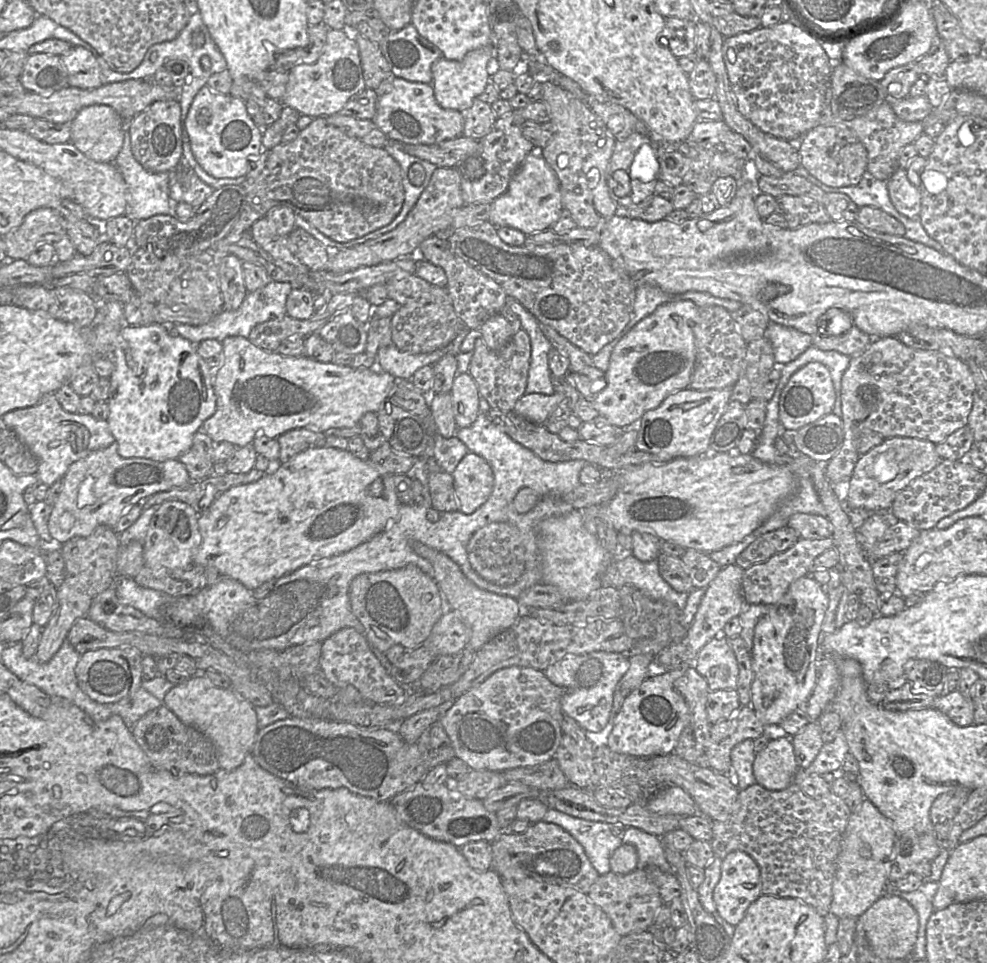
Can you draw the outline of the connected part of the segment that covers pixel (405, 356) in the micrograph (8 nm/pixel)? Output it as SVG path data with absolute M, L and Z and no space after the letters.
M464 328L446 347L427 354L411 354L401 351L394 344L382 346L377 354L377 368L394 378L411 380L414 373L424 367L433 366L445 354L457 356L460 346L470 329Z

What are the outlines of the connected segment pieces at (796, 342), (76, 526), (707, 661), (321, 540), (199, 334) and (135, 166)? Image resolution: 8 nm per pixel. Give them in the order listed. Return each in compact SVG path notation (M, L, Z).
M774 322L769 323L765 336L773 346L777 366L795 360L813 346L813 335Z
M114 442L107 448L92 451L85 458L69 466L63 477L62 491L52 506L48 520L48 529L54 540L65 543L73 538L87 537L100 525L112 528L131 506L142 503L144 499L156 493L197 482L190 479L186 467L178 459L157 462L147 458L122 458L117 449L118 444Z
M723 631L700 650L695 669L705 678L710 691L736 690L738 664Z
M333 447L307 449L256 482L241 484L219 494L198 518L201 534L193 566L212 566L221 576L232 578L248 589L289 574L311 562L339 555L383 531L397 516L400 501L393 489L393 474L380 473L369 460Z
M271 281L261 289L248 292L240 307L236 310L222 310L206 324L193 326L179 323L169 326L169 328L172 329L174 333L189 340L193 344L198 344L206 339L215 339L222 342L225 338L230 336L242 336L248 339L251 330L256 325L287 315L286 302L292 289L293 286L288 282Z
M124 122L124 140L122 147L115 158L115 164L123 176L126 184L126 211L125 216L132 221L140 221L154 215L170 215L174 217L177 202L169 196L168 172L150 173L146 171L134 158L129 136L130 122Z

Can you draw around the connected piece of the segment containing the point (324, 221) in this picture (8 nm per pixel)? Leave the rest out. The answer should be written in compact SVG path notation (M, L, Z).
M317 117L304 129L297 138L288 143L280 143L275 147L263 150L252 169L245 175L241 184L245 189L244 207L237 222L230 232L221 240L210 246L208 252L217 265L227 256L227 248L236 243L243 232L250 230L251 225L265 217L274 206L287 206L295 215L308 221L313 227L330 239L344 243L361 238L366 234L384 227L400 212L404 202L402 170L397 161L385 148L369 146L351 138L331 125L326 117Z

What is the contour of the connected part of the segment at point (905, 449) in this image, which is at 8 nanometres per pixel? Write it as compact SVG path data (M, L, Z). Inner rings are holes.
M891 437L861 455L843 491L843 503L850 509L871 512L891 511L897 494L913 480L931 471L943 459L936 452L936 444L917 438Z

